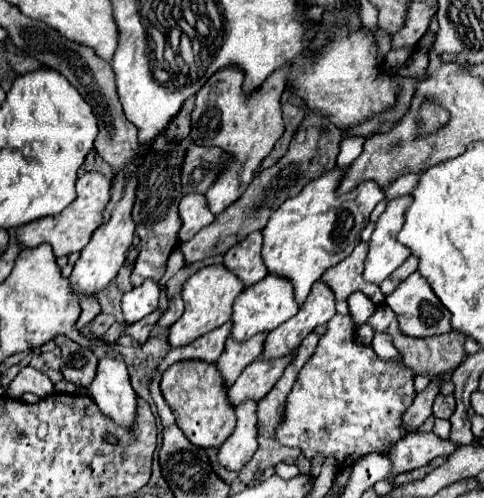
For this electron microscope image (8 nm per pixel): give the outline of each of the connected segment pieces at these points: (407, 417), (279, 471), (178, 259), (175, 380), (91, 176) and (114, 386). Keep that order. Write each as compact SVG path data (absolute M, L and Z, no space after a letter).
M433 378L431 384L415 396L415 402L411 408L403 414L403 430L419 430L419 426L433 414L433 400L439 392L439 382L443 378Z
M280 462L275 466L275 469L276 474L285 480L289 480L300 474L296 464L286 464L284 462Z
M180 249L174 250L168 258L166 272L159 281L161 288L164 289L166 282L184 266L185 261L182 252L180 251Z
M181 360L179 364L171 364L161 376L161 392L175 414L177 426L195 446L219 448L227 436L231 436L235 428L235 406L227 398L227 386L215 364L203 360Z
M85 172L77 180L77 198L57 216L45 216L35 222L29 222L21 228L17 228L17 238L23 246L39 246L43 242L53 246L55 256L69 256L71 252L79 252L85 248L91 240L91 234L99 224L103 224L105 208L111 200L111 178L101 174L101 172Z
M103 358L97 366L97 376L87 388L87 394L115 424L133 430L137 416L137 394L131 386L129 372L123 360Z

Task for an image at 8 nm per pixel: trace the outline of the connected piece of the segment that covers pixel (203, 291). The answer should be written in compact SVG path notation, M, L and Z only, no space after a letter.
M211 264L201 270L197 270L193 276L187 278L183 284L183 300L185 300L185 312L183 316L169 328L169 342L171 346L185 346L191 340L203 336L211 328L217 328L225 324L231 318L231 308L235 298L243 292L243 284L239 284L239 278L233 276L229 268L223 268L223 264Z

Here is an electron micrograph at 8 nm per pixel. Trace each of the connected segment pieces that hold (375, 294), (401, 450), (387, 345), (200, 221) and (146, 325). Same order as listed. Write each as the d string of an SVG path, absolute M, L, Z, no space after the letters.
M359 242L355 246L355 250L351 252L351 256L347 256L339 264L335 264L335 268L329 268L321 276L323 282L327 282L327 286L331 286L337 300L347 300L353 292L361 290L377 306L385 304L385 296L383 296L381 288L377 284L363 280L363 262L367 256L367 248L369 248L369 242Z
M409 432L405 434L389 454L393 462L393 474L415 470L425 466L437 456L449 456L455 452L455 442L439 438L435 432Z
M375 334L371 346L373 346L373 350L375 350L375 354L377 354L379 358L401 362L399 350L395 350L395 346L391 344L391 336L387 336L387 334Z
M191 192L179 202L179 214L183 218L183 228L179 232L179 240L191 240L201 228L215 220L215 214L207 208L205 194Z
M155 310L149 316L146 316L140 321L127 327L127 329L122 333L122 335L129 334L138 343L144 344L149 339L152 327L155 324L155 322L160 318L161 314L162 313L160 313L159 310Z

